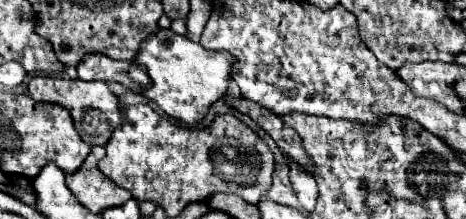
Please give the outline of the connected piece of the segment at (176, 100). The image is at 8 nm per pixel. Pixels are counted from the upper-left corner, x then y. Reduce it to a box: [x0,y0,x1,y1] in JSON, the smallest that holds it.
[133,29,233,125]

